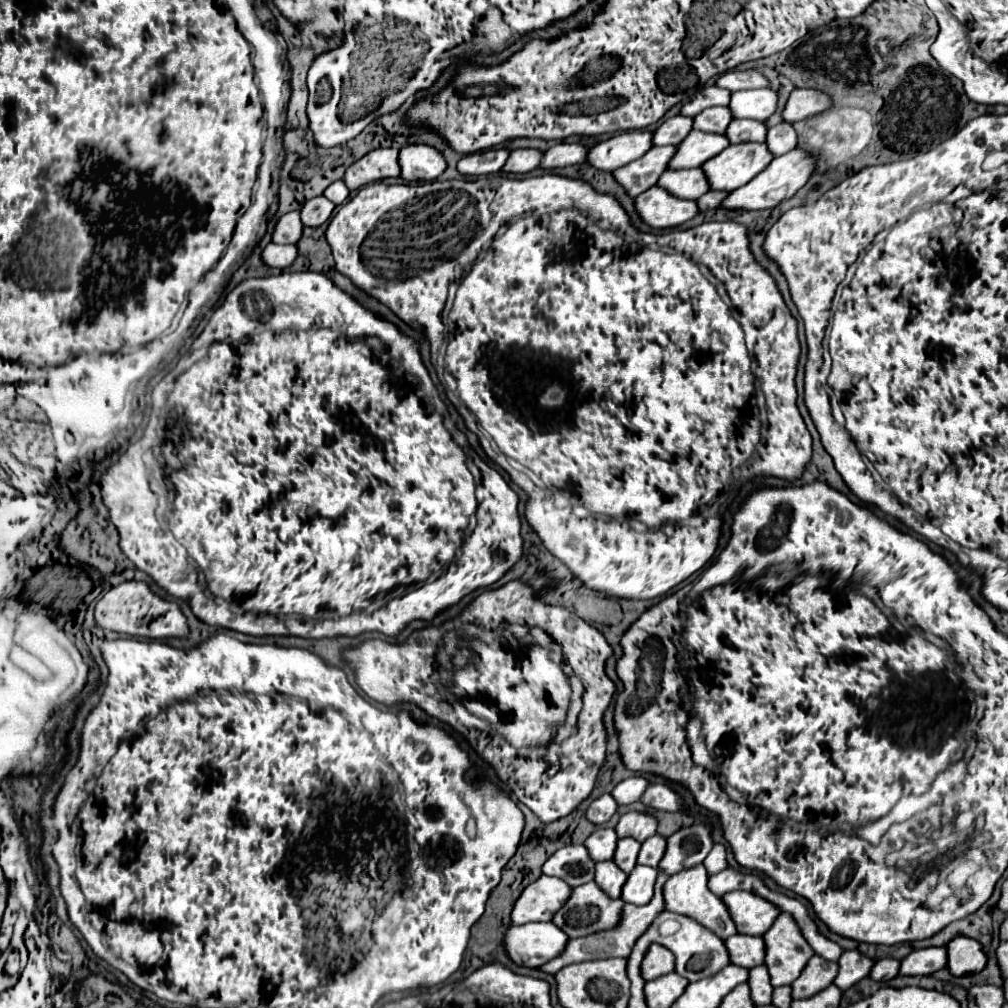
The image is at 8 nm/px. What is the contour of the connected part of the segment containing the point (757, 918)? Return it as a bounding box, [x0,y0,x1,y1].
[723,891,781,935]

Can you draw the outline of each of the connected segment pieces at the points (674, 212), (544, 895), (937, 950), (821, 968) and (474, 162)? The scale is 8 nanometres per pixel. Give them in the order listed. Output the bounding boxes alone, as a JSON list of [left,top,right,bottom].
[[635,187,699,229],[511,875,571,925],[899,947,947,975],[791,955,839,999],[457,149,511,175]]

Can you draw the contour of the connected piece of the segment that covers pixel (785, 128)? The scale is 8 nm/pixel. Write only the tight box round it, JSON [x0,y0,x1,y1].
[767,121,797,157]

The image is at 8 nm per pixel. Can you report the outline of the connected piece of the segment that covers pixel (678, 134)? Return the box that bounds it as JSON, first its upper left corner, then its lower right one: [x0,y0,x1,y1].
[653,115,693,145]

